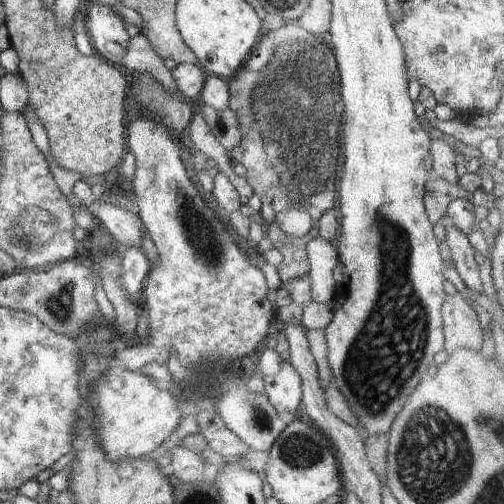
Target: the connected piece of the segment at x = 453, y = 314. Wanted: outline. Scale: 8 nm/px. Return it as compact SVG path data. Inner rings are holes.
M459 291L446 294L440 314L444 349L448 354L452 354L456 348L468 348L476 352L482 349L483 336L479 317Z

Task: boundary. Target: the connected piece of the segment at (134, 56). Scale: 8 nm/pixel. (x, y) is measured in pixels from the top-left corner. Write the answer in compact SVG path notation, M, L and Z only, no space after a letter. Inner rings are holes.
M142 33L129 41L129 50L122 58L120 68L125 72L150 72L172 97L179 92L171 71L166 68L162 58L156 56L156 52Z

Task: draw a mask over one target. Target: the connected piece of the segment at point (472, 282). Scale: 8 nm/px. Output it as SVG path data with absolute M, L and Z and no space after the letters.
M444 214L439 222L445 228L445 241L450 247L450 252L452 252L452 262L455 270L458 271L460 278L470 290L483 294L482 280L479 274L480 267L476 263L468 238L454 226L454 222L448 214Z

